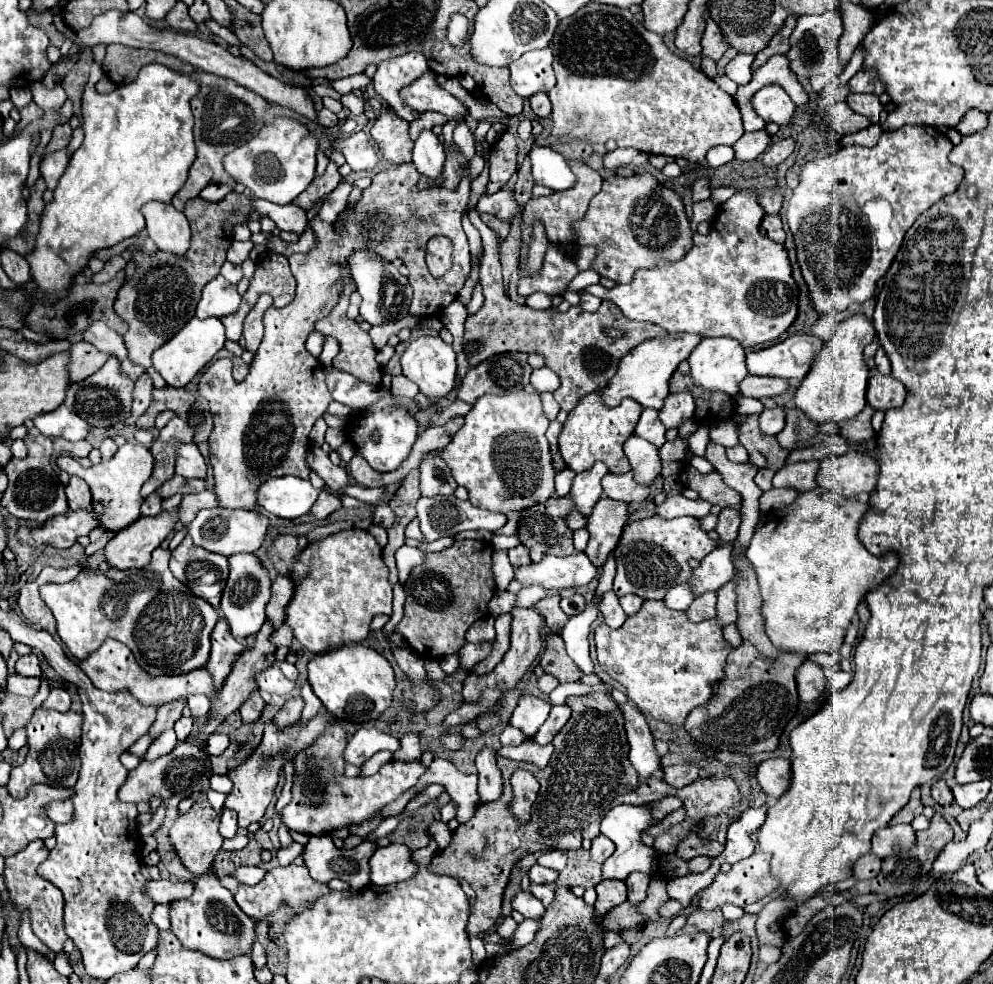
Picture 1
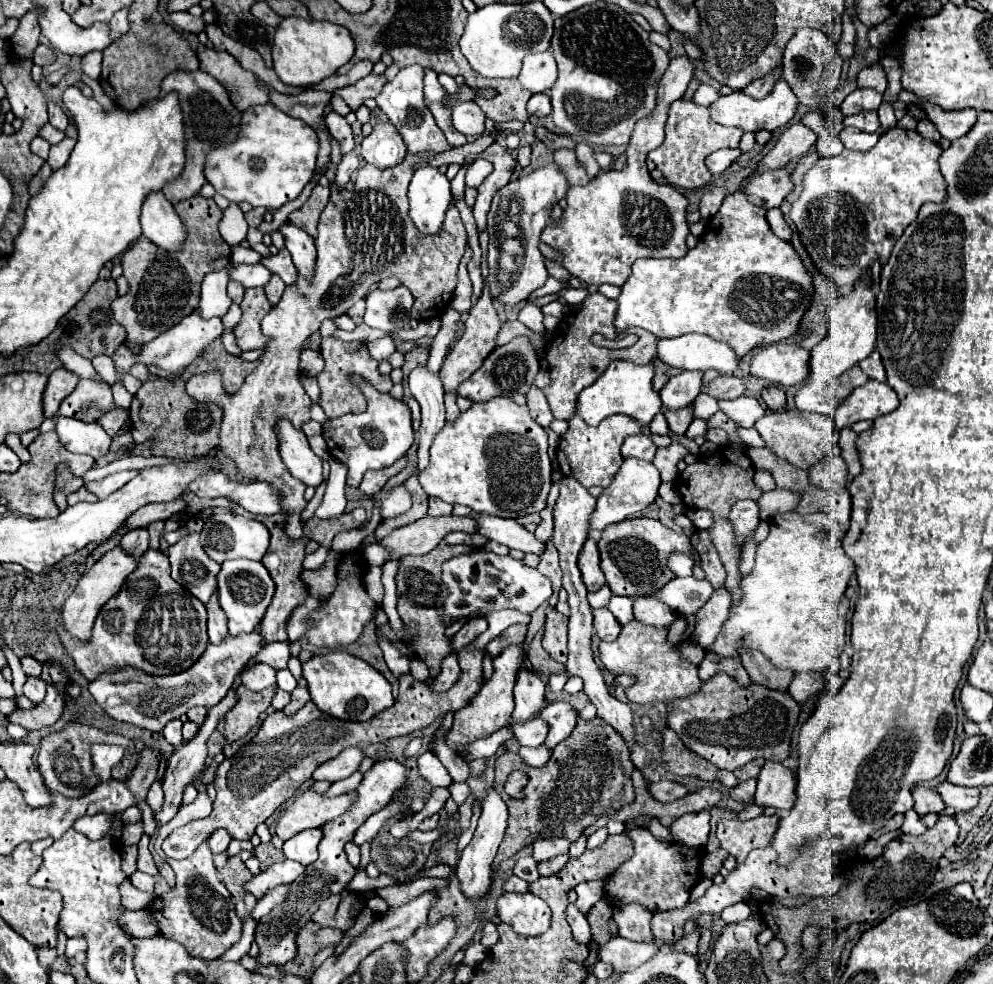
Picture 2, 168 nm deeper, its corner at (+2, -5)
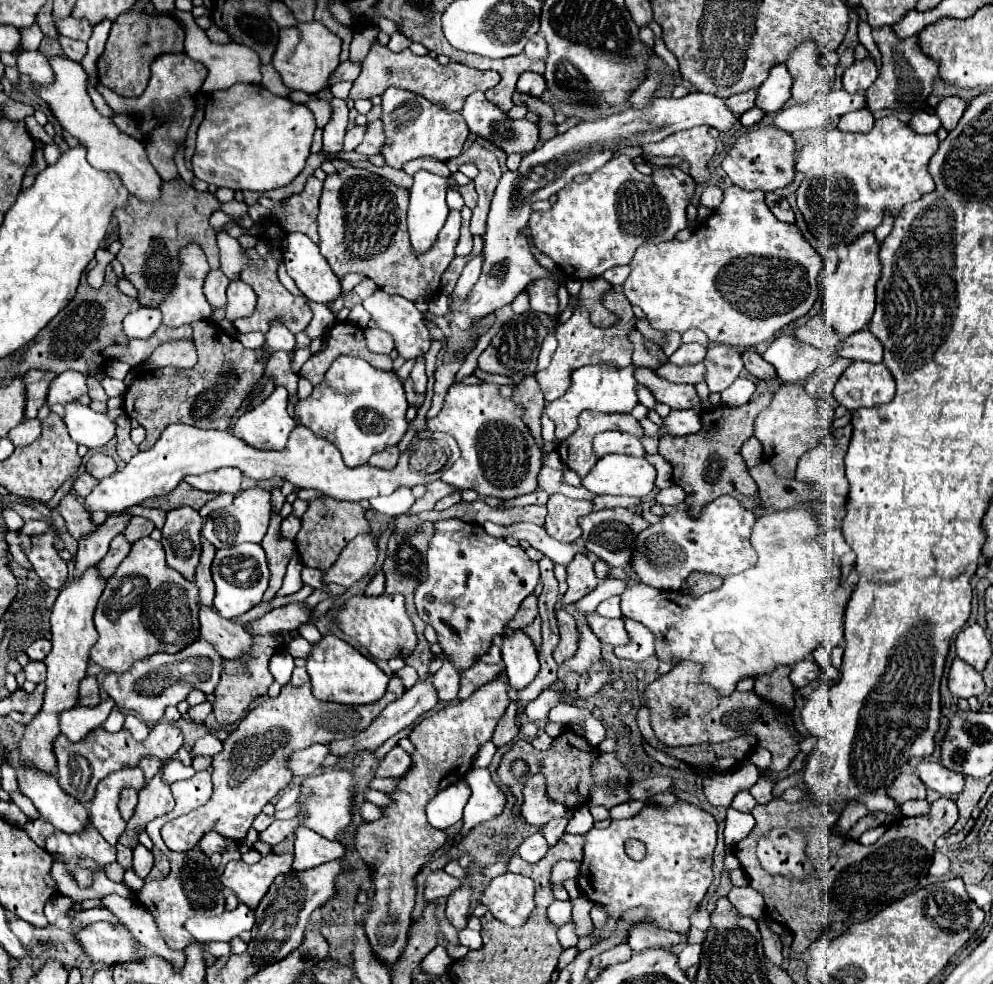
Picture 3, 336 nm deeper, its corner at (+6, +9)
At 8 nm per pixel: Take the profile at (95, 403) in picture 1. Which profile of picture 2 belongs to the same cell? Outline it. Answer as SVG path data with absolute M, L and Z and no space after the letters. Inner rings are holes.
M80 380L76 390L62 400L60 414L82 422L96 422L108 410L116 408L110 386L104 380Z

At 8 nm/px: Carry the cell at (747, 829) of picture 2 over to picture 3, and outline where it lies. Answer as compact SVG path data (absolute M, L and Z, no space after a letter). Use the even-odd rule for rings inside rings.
M774 798L764 806L756 806L752 816L756 818L756 826L748 838L736 844L736 856L746 872L750 886L764 896L766 916L774 922L782 924L794 934L794 952L804 952L814 940L818 940L824 930L824 920L834 922L862 922L876 916L880 910L890 906L892 902L912 894L920 880L928 874L934 842L942 834L946 834L958 820L958 808L952 800L940 798L930 804L930 812L924 816L902 818L894 822L882 838L878 838L872 846L862 846L856 840L842 838L842 844L836 844L836 850L830 850L830 870L826 876L804 878L804 882L796 882L794 878L780 878L764 872L756 858L756 842L760 834L766 834L772 828L796 828L802 830L804 822L804 804L806 800L788 804L782 798Z

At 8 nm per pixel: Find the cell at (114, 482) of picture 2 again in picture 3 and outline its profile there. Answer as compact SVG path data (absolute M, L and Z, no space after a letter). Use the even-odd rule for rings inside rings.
M96 452L96 454L92 454L92 456L88 458L88 462L86 462L86 472L92 474L94 478L102 480L102 478L112 476L112 474L116 472L116 462L114 462L110 456Z

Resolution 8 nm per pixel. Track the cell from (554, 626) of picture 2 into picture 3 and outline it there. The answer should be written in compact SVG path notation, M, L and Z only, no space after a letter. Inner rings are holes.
M564 608L556 610L556 618L558 618L558 628L560 628L560 644L554 650L554 660L558 664L564 664L568 658L572 658L572 654L576 654L578 624L576 624L574 616L570 612L566 612Z

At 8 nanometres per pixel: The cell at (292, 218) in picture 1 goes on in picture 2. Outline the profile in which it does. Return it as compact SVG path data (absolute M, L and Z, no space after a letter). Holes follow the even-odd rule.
M282 222L278 232L284 236L286 240L286 248L292 254L294 266L298 268L298 272L306 278L312 276L312 268L314 268L314 260L316 260L316 248L314 248L314 238L304 234L302 228L296 228L292 222Z

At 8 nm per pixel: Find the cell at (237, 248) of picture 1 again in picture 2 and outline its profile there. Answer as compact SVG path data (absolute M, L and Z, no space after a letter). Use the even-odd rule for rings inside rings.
M230 262L220 272L210 272L204 278L204 282L202 282L202 294L200 294L200 304L198 304L198 312L200 312L200 316L204 320L214 318L214 316L222 318L228 312L232 300L226 294L226 284L230 280L230 268L232 266L234 264Z

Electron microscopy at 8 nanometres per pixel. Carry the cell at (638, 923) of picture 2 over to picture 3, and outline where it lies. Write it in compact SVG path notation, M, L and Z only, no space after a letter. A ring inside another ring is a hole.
M636 926L628 938L628 944L634 952L642 952L648 948L672 948L674 944L686 942L684 934L678 932L664 932L664 930L654 930L652 926Z

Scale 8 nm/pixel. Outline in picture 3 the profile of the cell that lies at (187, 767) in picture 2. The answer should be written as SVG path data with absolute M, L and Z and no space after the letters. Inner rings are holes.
M160 772L156 778L152 778L146 788L138 794L138 806L134 810L134 816L128 820L128 826L124 834L120 836L120 844L128 848L138 846L138 834L146 830L146 824L152 822L158 816L164 816L174 806L174 798L170 794L170 786L162 782Z

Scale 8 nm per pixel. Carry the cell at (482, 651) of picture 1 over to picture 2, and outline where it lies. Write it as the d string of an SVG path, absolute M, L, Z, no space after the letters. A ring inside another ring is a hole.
M448 654L442 662L442 672L440 676L434 680L432 688L434 690L448 690L452 684L456 684L456 680L460 678L460 664L458 664L458 656L456 654Z

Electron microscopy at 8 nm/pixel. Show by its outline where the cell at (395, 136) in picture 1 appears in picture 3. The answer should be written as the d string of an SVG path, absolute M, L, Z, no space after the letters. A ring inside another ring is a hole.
M376 120L376 122L370 122L368 130L366 130L366 136L364 136L364 142L356 148L358 154L380 154L384 146L384 132L382 132L382 122Z

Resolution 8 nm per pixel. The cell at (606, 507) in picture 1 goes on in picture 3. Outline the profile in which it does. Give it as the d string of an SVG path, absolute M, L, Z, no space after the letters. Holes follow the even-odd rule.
M578 554L566 566L566 574L568 574L568 578L566 578L568 590L562 598L562 606L570 606L570 604L578 602L586 594L590 594L598 584L598 578L594 574L594 562L588 558L588 554Z

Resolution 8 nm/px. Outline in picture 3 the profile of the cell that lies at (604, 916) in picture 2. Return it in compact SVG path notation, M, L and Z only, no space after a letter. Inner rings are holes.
M584 894L572 899L571 902L573 904L572 919L574 926L576 926L576 936L584 936L584 934L588 934L594 928L590 917L590 911L594 903L590 902Z

